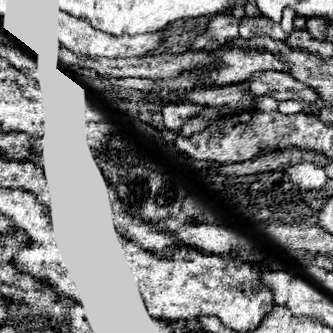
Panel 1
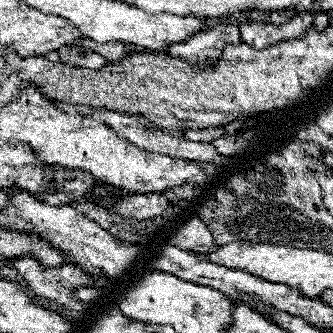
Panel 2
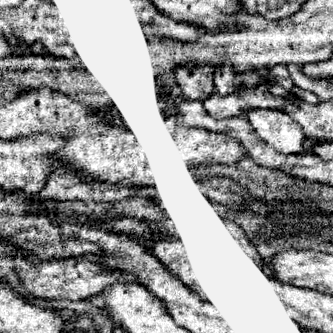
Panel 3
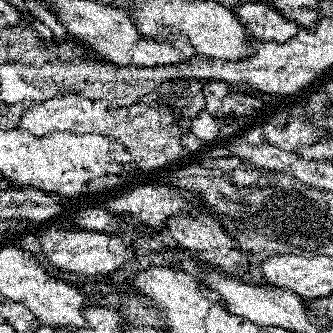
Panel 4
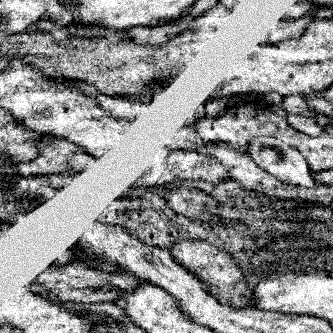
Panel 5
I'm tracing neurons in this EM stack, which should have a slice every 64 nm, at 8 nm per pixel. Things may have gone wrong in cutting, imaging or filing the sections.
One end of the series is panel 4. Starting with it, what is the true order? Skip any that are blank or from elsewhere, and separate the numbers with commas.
4, 3, 5, 2, 1

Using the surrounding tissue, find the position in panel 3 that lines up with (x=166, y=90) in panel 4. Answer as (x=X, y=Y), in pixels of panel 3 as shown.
(x=180, y=64)

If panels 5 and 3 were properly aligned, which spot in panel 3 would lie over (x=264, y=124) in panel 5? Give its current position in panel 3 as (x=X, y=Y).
(x=271, y=96)

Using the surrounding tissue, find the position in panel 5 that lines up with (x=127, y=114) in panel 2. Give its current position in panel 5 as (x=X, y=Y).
(x=104, y=91)

